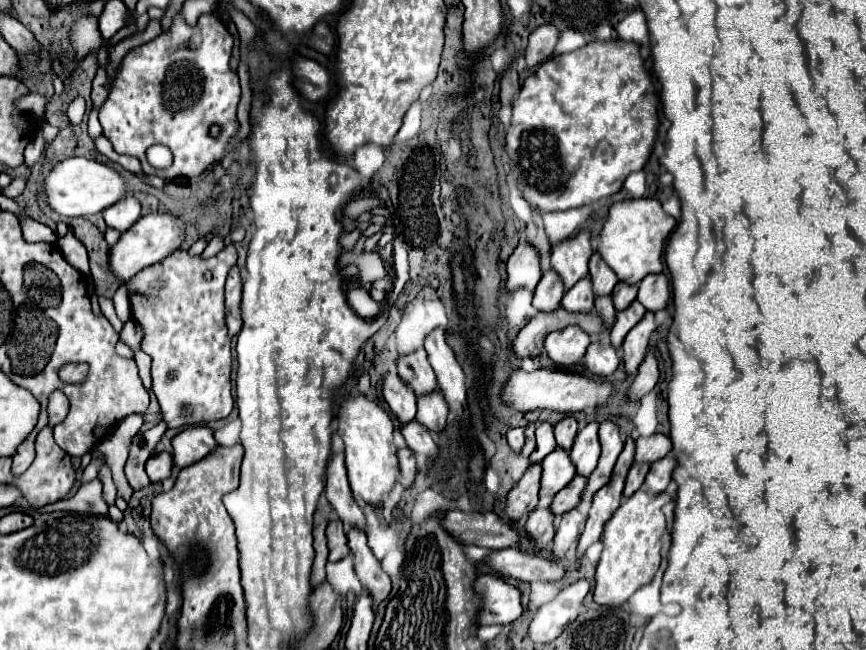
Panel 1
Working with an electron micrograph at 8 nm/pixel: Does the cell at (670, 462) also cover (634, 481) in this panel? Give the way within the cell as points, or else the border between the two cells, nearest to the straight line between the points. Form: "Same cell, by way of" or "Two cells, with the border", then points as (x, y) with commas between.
Two cells, with the border (628, 498), (635, 491), (645, 486), (644, 482), (649, 474), (650, 464)

